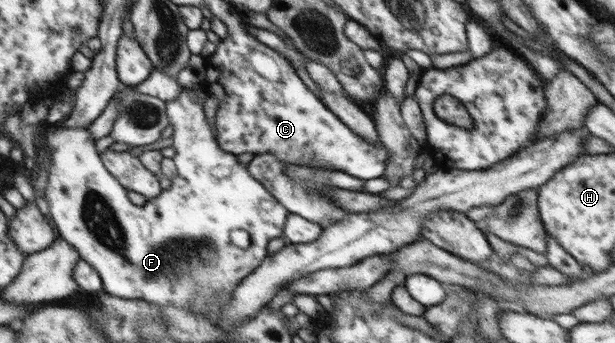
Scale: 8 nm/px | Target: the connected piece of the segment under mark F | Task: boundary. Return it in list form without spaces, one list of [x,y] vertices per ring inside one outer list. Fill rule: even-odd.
[[[182,91],[178,95],[178,99],[166,102],[166,114],[169,125],[174,130],[171,140],[175,148],[173,161],[177,170],[177,176],[172,180],[171,188],[162,190],[160,195],[149,199],[144,205],[139,206],[132,203],[127,194],[127,189],[122,187],[104,167],[103,161],[100,159],[98,152],[96,152],[95,142],[90,136],[90,129],[62,128],[50,134],[46,140],[46,147],[49,147],[50,164],[48,164],[47,169],[49,176],[45,197],[50,209],[50,215],[53,216],[60,237],[74,247],[81,259],[88,262],[98,272],[103,283],[103,290],[106,293],[122,299],[146,300],[157,305],[188,307],[193,313],[205,315],[205,313],[209,313],[209,303],[217,299],[217,293],[233,291],[249,273],[252,273],[262,263],[262,260],[267,256],[267,243],[272,239],[283,237],[283,224],[286,223],[289,211],[262,184],[252,178],[252,175],[244,165],[238,163],[238,156],[220,149],[216,138],[212,135],[212,129],[210,129],[210,123],[206,119],[202,101],[196,101],[196,97],[192,97],[190,93]],[[236,229],[251,233],[251,243],[246,249],[238,247],[232,241],[232,231],[236,231]]]

